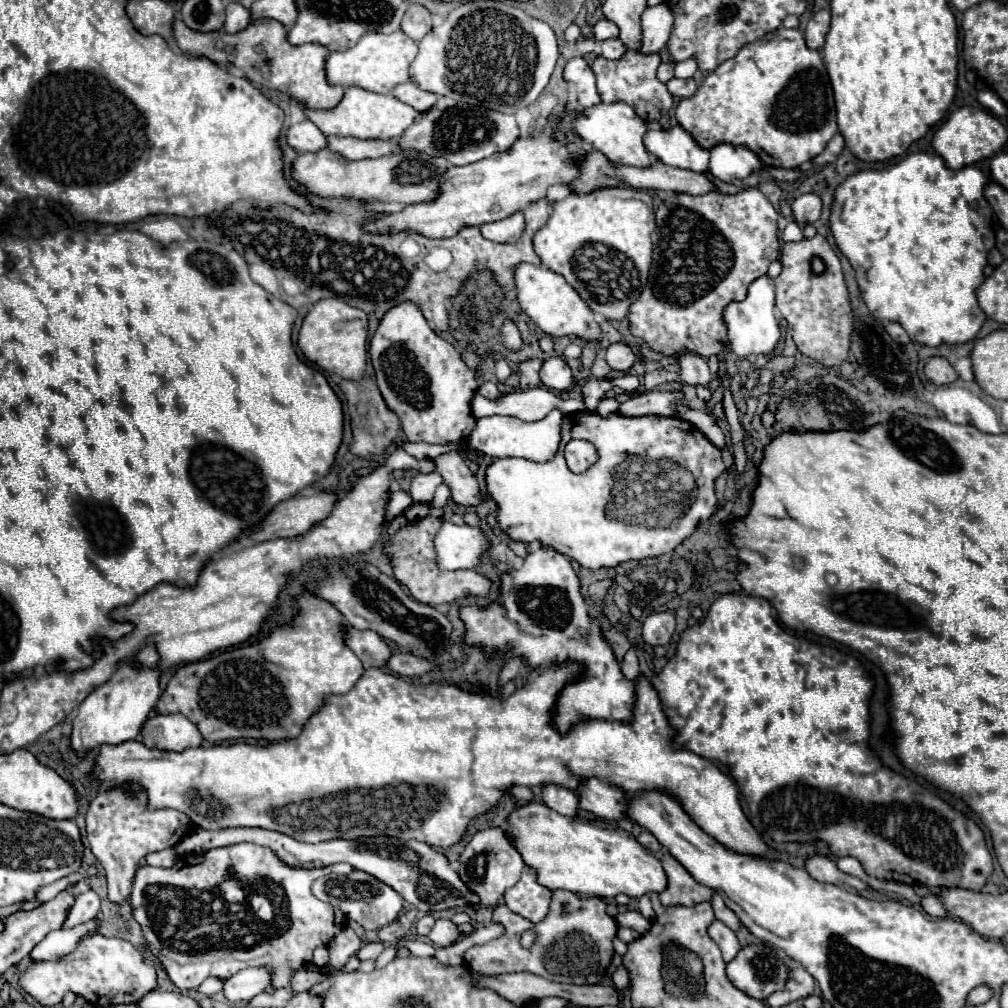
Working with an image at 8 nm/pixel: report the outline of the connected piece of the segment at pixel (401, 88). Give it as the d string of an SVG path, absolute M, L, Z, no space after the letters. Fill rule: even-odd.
M407 81L407 83L401 83L393 89L393 95L411 105L413 109L417 111L429 111L429 107L433 107L437 103L437 95L431 93L431 91L423 91L419 85L415 85L413 81Z

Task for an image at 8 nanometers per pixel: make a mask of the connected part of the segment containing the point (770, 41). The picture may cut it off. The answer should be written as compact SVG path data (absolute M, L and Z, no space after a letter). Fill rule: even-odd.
M781 27L745 45L733 59L727 59L715 71L711 71L693 97L679 101L675 117L679 125L689 131L693 139L705 149L711 149L719 143L745 145L753 153L757 153L757 157L767 167L795 169L801 163L823 153L829 139L837 133L833 89L829 87L827 101L827 85L831 83L823 67L821 53L805 45L803 33L799 29Z

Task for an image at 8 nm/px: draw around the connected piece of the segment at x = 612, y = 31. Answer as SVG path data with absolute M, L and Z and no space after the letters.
M601 19L601 21L595 23L593 33L595 33L595 39L597 39L597 41L615 39L615 37L619 37L619 27L617 27L613 21L609 21L609 19Z

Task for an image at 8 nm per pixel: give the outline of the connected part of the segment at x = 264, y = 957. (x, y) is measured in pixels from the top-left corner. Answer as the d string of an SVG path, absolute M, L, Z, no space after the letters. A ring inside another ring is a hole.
M237 843L229 847L217 847L201 855L183 855L177 859L177 863L179 861L185 861L189 865L183 865L179 869L149 865L137 867L133 891L129 895L133 917L143 929L147 947L163 963L169 979L177 987L195 989L203 979L211 975L227 979L239 969L255 965L267 965L275 969L273 987L289 987L291 977L299 969L313 963L313 951L317 947L327 947L329 941L333 941L333 937L343 929L343 925L335 921L335 909L329 903L321 903L313 897L311 883L327 873L351 873L353 867L347 863L337 863L323 869L295 869L285 865L267 847L255 843ZM215 959L241 963L227 963L227 967L219 971L199 971L199 963L215 963Z

